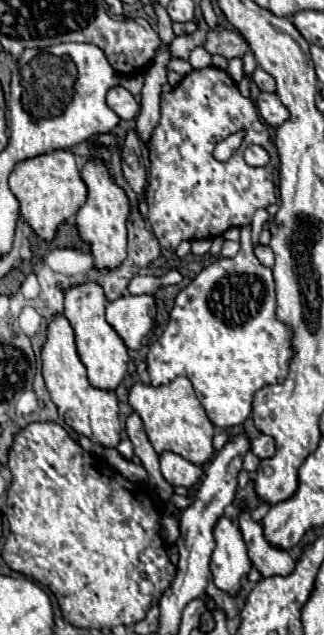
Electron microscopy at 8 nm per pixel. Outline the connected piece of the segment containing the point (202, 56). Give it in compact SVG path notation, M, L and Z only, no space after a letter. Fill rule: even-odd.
M195 48L193 52L191 52L191 56L189 56L189 64L193 66L193 68L207 68L207 66L211 66L211 54L205 50L205 48Z

